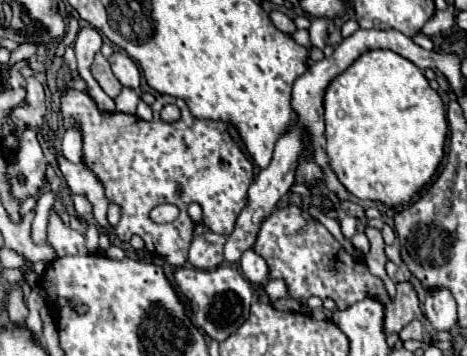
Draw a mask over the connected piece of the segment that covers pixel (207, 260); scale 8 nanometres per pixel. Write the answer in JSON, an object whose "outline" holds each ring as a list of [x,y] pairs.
{"outline":[[[201,228],[189,248],[189,264],[199,270],[211,270],[223,264],[223,246],[225,236]]]}

